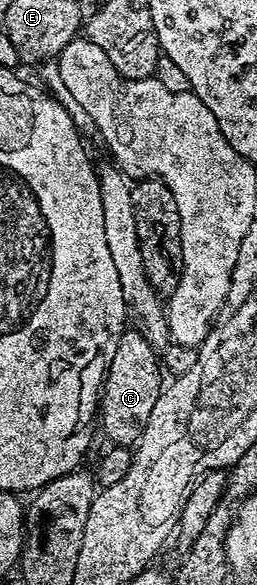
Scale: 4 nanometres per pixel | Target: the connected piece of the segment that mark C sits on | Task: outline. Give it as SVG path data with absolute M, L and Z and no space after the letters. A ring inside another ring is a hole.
M125 331L117 343L117 351L113 351L113 359L107 368L107 378L103 380L101 400L97 410L98 420L103 421L103 433L115 447L131 447L145 431L145 423L149 423L149 414L153 406L163 394L165 380L161 368L160 354L149 344L142 333Z

